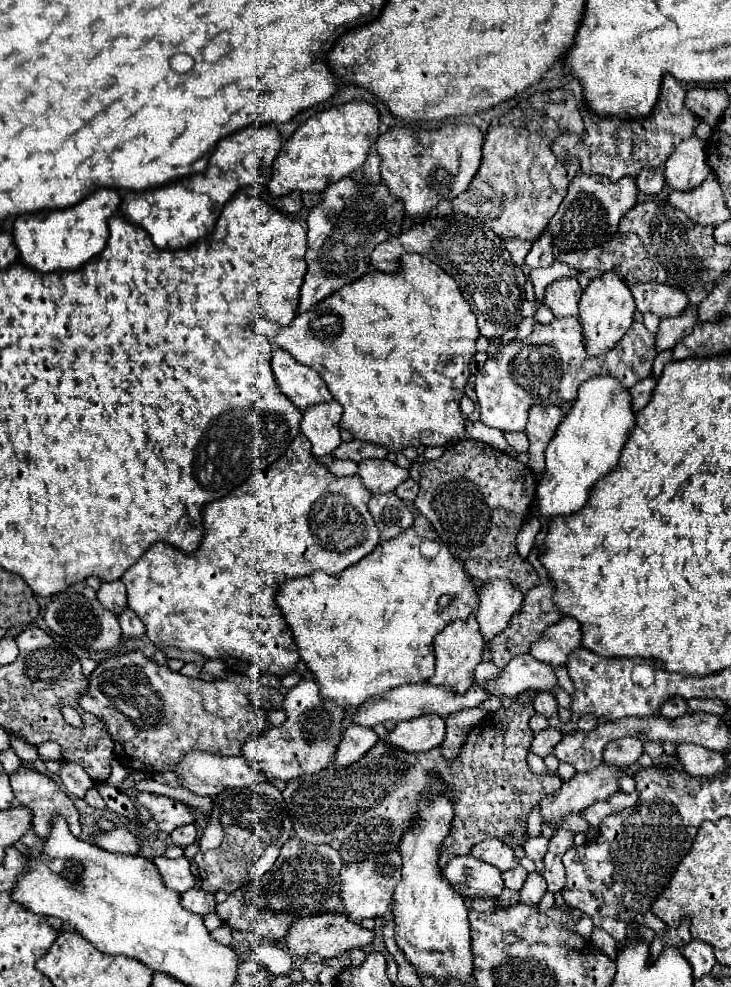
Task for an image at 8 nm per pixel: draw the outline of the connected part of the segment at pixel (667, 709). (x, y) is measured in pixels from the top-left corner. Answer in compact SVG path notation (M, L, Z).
M666 701L660 709L658 709L658 715L660 717L666 717L666 719L674 719L674 717L678 717L678 715L682 715L684 713L684 707L676 707L676 705L670 705L670 701Z

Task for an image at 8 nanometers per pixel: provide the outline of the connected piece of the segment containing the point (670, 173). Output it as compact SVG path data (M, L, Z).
M696 135L684 139L664 165L666 185L676 191L690 191L700 187L708 173L710 167L704 155L704 141L700 141Z

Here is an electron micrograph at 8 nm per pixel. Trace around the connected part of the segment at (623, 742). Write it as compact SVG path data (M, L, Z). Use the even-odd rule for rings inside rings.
M624 737L618 741L610 741L610 745L606 745L604 749L604 763L612 765L612 767L628 767L634 761L638 761L638 757L644 753L642 749L642 741L636 737Z

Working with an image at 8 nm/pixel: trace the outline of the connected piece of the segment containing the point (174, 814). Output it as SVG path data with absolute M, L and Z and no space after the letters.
M138 793L136 801L150 811L158 829L164 831L164 833L170 833L172 829L188 825L188 823L196 823L196 815L184 803L168 799L164 795Z

